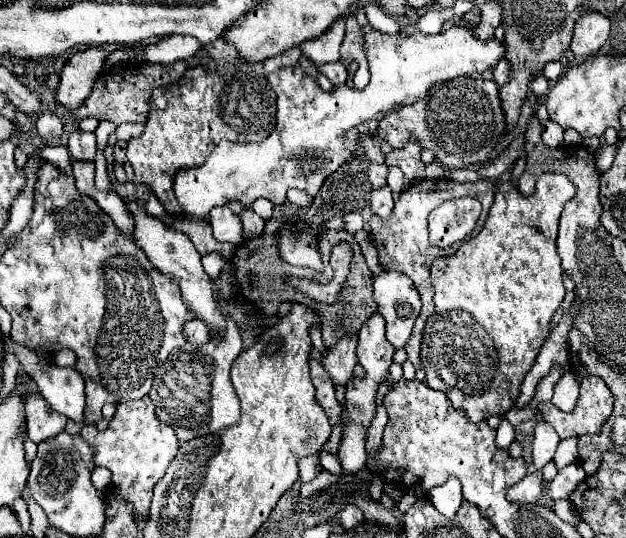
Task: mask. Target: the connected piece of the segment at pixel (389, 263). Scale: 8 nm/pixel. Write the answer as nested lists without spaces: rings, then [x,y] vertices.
[[[427,178],[419,180],[419,182],[411,184],[405,192],[401,192],[389,220],[381,220],[381,218],[373,216],[371,222],[369,222],[371,238],[375,248],[377,248],[377,254],[379,254],[379,266],[385,272],[395,270],[395,272],[407,274],[413,280],[415,288],[419,290],[419,296],[421,296],[421,302],[423,302],[421,314],[417,316],[417,322],[413,326],[413,334],[411,334],[409,342],[405,344],[405,352],[407,352],[407,356],[409,356],[409,360],[411,360],[411,364],[415,368],[421,368],[421,358],[419,358],[421,336],[423,336],[425,320],[433,312],[433,286],[431,286],[431,280],[429,280],[429,266],[439,256],[451,256],[462,244],[462,242],[456,242],[449,248],[437,248],[437,246],[429,244],[427,216],[441,202],[451,200],[451,198],[459,198],[459,196],[475,196],[483,204],[483,212],[481,212],[481,216],[477,220],[477,222],[480,222],[481,231],[487,219],[487,212],[489,212],[491,204],[493,204],[493,196],[495,196],[495,184],[491,180],[477,180],[477,182],[467,182],[467,184],[459,184],[459,182],[453,182],[453,180],[427,180]]]

